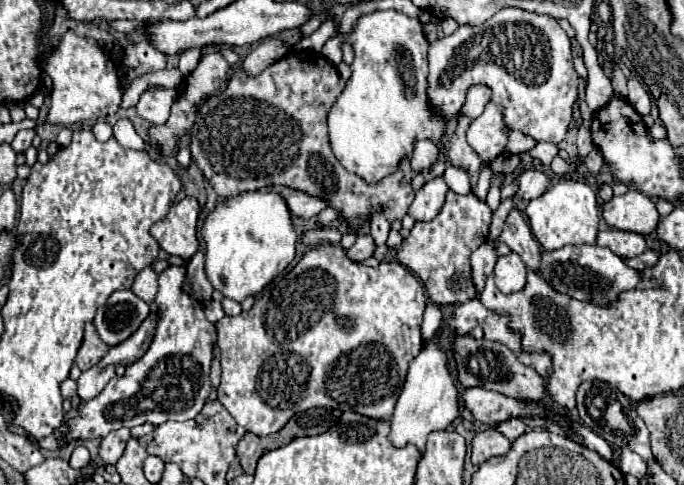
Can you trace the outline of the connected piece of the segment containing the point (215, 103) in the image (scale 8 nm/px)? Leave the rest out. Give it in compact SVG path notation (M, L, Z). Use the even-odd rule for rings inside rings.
M290 52L272 66L268 66L258 76L250 76L246 74L244 68L236 68L228 84L218 94L208 96L198 108L196 122L192 126L192 160L210 180L212 188L220 198L234 196L234 192L260 190L264 186L284 184L288 188L296 188L306 194L330 200L330 206L340 210L342 218L352 222L352 226L358 226L364 220L368 220L372 210L382 210L390 222L402 220L408 212L408 206L414 200L414 190L410 186L412 180L410 156L402 158L398 170L392 172L390 176L386 176L376 184L368 184L360 176L344 170L336 160L336 156L332 154L326 116L334 106L336 98L342 94L344 86L346 82L340 78L336 66L316 52ZM296 122L300 124L302 130L298 156L296 156Z

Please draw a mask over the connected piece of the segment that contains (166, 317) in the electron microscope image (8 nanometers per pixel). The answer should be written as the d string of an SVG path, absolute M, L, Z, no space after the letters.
M168 266L159 274L155 297L158 326L148 352L126 366L124 376L114 376L96 398L80 404L78 412L64 422L68 432L62 436L62 446L76 440L104 438L122 426L134 428L144 422L158 426L168 420L186 422L200 414L210 396L210 366L218 336L202 304L184 290L185 278L184 266Z

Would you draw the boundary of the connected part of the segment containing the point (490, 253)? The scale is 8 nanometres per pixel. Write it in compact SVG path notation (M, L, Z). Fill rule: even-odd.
M488 242L482 244L478 250L472 252L472 256L470 256L470 264L472 264L472 282L474 282L478 294L480 294L482 288L484 288L486 276L494 270L496 260L498 260L496 250L494 250Z

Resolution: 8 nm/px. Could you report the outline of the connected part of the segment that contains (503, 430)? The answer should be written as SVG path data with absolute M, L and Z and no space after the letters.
M510 418L510 420L502 422L502 424L498 424L496 430L498 430L502 436L506 436L510 442L514 442L518 436L522 436L522 434L526 432L526 424L524 424L520 418Z

